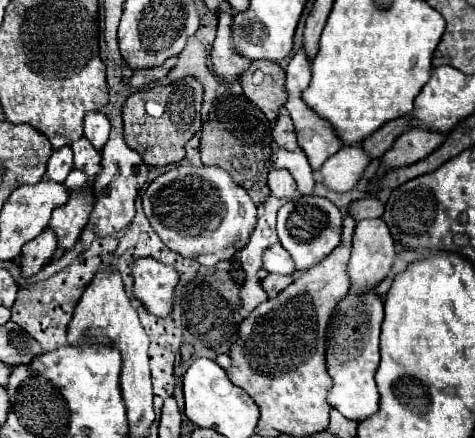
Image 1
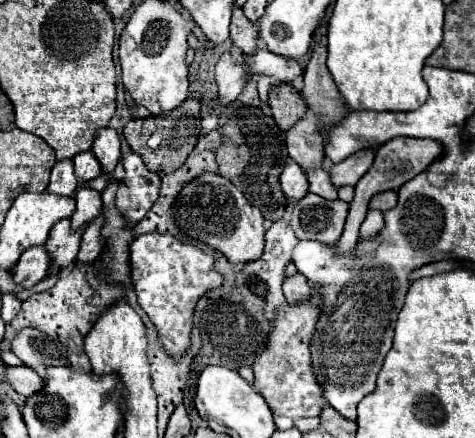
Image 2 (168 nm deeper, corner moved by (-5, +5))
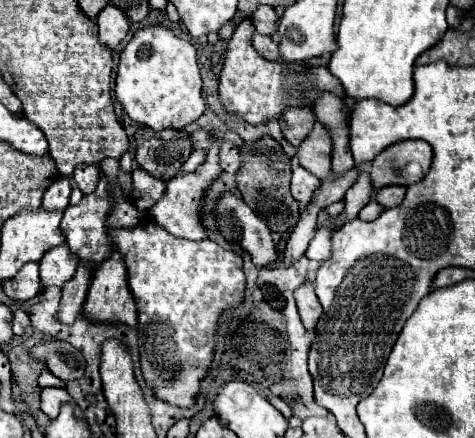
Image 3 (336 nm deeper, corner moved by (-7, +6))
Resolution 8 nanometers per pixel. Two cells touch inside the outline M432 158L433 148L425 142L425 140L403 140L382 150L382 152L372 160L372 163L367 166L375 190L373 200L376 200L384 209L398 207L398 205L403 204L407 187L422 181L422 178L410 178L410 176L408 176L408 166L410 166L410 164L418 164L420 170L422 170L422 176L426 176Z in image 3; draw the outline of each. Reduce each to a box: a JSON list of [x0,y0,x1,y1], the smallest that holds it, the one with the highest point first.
[[367,139,433,190],[373,186,407,209]]

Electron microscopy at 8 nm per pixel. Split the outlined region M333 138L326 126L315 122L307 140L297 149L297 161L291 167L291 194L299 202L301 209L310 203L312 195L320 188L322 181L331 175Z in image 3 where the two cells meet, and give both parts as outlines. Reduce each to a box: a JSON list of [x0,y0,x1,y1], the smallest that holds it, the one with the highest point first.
[[297,122,333,181],[291,163,322,209]]

